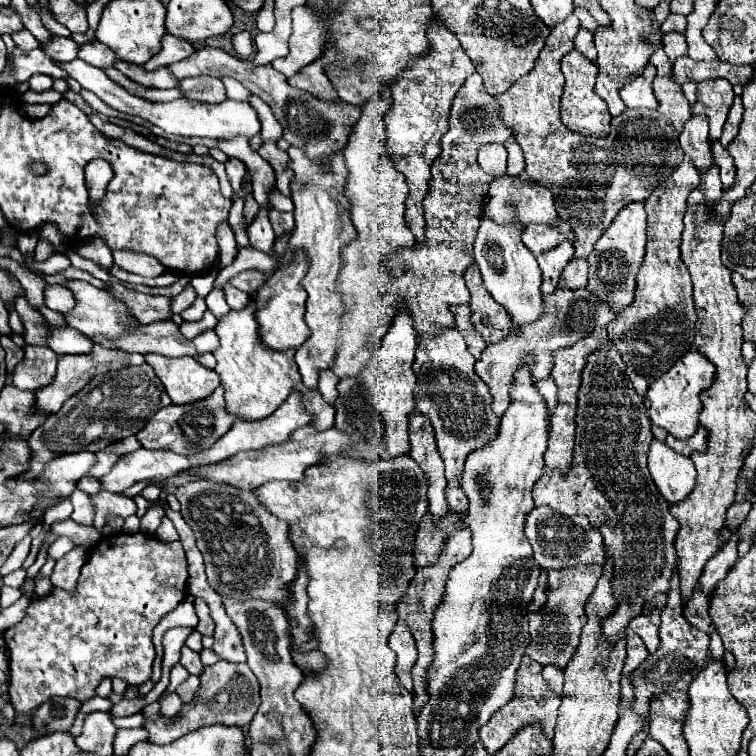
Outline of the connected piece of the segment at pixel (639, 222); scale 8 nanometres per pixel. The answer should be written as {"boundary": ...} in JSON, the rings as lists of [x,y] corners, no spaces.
{"boundary":[[[631,202],[627,208],[615,216],[611,226],[603,232],[599,242],[595,244],[595,252],[589,254],[589,284],[587,288],[599,296],[601,300],[609,302],[611,308],[621,312],[625,306],[633,302],[635,292],[635,276],[639,272],[643,254],[645,254],[645,228],[647,228],[647,214],[643,210],[643,202]]]}

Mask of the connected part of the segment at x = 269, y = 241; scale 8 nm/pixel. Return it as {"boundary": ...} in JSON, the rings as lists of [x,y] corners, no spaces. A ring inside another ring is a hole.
{"boundary":[[[259,208],[253,224],[247,228],[251,246],[261,248],[263,252],[269,252],[271,246],[273,246],[273,240],[275,240],[275,232],[273,232],[273,228],[271,228],[271,224],[269,224],[267,212],[269,212],[267,208]]]}

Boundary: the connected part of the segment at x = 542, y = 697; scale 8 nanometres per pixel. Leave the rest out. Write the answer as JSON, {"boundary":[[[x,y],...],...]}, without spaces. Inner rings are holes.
{"boundary":[[[523,654],[521,664],[517,668],[517,682],[515,682],[515,696],[511,698],[511,702],[507,702],[499,712],[495,712],[495,716],[491,716],[491,720],[487,724],[483,724],[479,728],[479,740],[485,744],[489,754],[495,754],[497,750],[501,750],[505,746],[505,742],[525,724],[531,724],[531,720],[539,720],[543,724],[545,734],[551,738],[553,736],[553,728],[555,728],[555,720],[557,720],[557,708],[561,704],[561,696],[551,692],[541,676],[541,666],[531,660],[527,654]]]}

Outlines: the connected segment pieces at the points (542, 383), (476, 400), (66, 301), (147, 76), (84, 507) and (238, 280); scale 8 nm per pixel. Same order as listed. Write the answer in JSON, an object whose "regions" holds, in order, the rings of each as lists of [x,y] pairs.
{"regions":[[[[551,376],[539,380],[537,384],[539,384],[539,392],[541,392],[543,398],[547,400],[547,408],[549,408],[549,416],[551,416],[551,410],[553,410],[555,404],[557,404],[557,386],[555,386],[555,382],[551,380]]],[[[447,328],[447,332],[439,332],[439,336],[423,336],[419,340],[413,372],[417,376],[415,384],[415,406],[419,412],[429,416],[439,454],[445,462],[445,478],[447,478],[447,502],[451,510],[465,512],[467,496],[459,488],[459,474],[463,470],[465,456],[477,448],[483,448],[489,440],[497,436],[499,418],[491,412],[491,394],[485,382],[473,370],[475,358],[467,350],[463,336],[455,328]]],[[[55,284],[55,286],[45,288],[45,306],[47,308],[51,308],[59,314],[69,314],[75,308],[75,304],[77,304],[77,300],[67,286]]],[[[117,60],[115,68],[145,88],[171,88],[171,86],[175,88],[179,84],[179,80],[175,80],[171,76],[169,68],[159,68],[155,72],[147,72],[147,70],[143,70],[143,66],[127,64],[123,60]]],[[[75,490],[69,498],[71,498],[71,502],[73,502],[71,518],[73,518],[77,524],[91,524],[91,526],[93,526],[95,506],[93,506],[91,494],[85,492],[85,496],[81,496],[81,490]]],[[[247,270],[247,272],[241,272],[235,278],[231,278],[231,284],[247,294],[255,294],[265,280],[267,280],[265,274],[257,272],[257,270]]]]}

